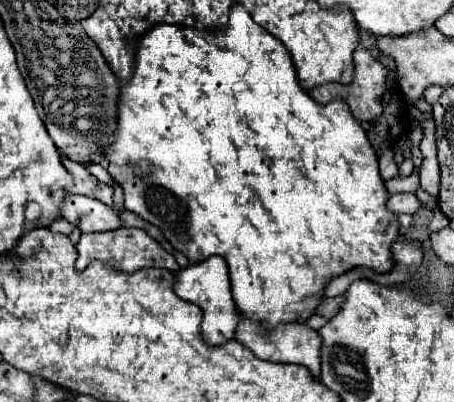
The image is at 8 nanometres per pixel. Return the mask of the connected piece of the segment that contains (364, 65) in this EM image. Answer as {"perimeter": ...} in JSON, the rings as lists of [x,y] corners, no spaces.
{"perimeter":[[[358,44],[358,48],[354,50],[354,78],[352,78],[352,82],[350,84],[338,84],[338,82],[320,84],[320,86],[310,88],[308,94],[320,104],[326,104],[332,98],[340,96],[350,106],[352,116],[356,116],[360,122],[372,122],[382,112],[380,100],[382,100],[382,94],[386,90],[386,74],[388,74],[388,68],[384,64],[380,64],[376,58],[372,58],[372,54],[362,44]]]}

